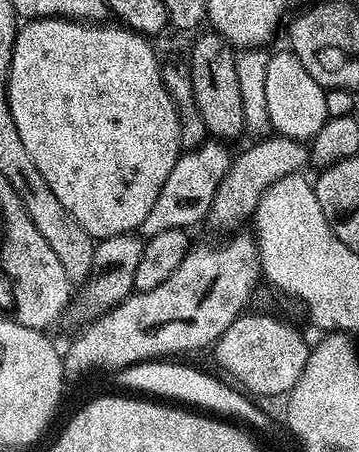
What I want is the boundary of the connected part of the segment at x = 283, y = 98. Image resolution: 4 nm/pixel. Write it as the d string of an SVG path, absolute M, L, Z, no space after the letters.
M291 51L276 54L272 61L266 64L266 111L270 115L270 126L279 136L293 142L308 143L316 138L327 124L330 110L328 110L329 94L321 88L314 79L310 79L310 71L302 67L299 57Z

